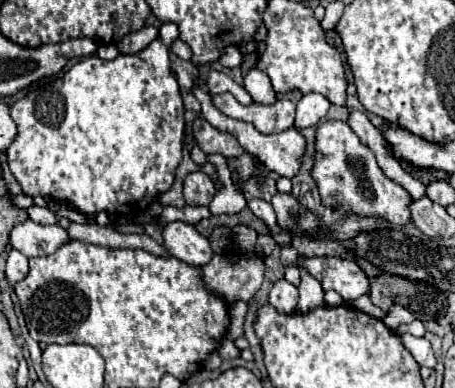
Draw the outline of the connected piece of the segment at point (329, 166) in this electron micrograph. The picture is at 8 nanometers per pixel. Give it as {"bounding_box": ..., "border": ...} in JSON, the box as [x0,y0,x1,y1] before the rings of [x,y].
{"bounding_box":[311,120,411,226],"border":[[[327,120],[315,128],[315,156],[311,178],[317,182],[323,206],[333,206],[347,214],[387,220],[397,226],[411,224],[411,194],[381,172],[371,148],[361,144],[359,136],[347,122]]]}

